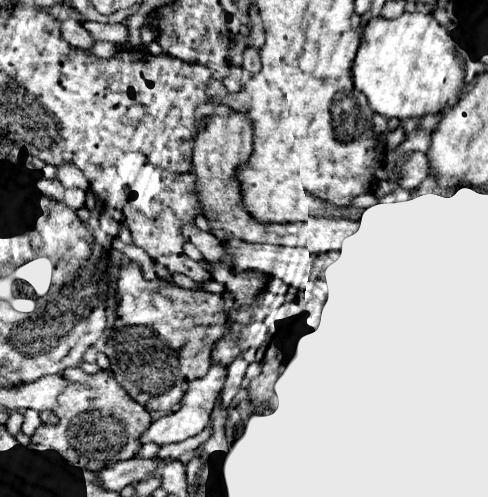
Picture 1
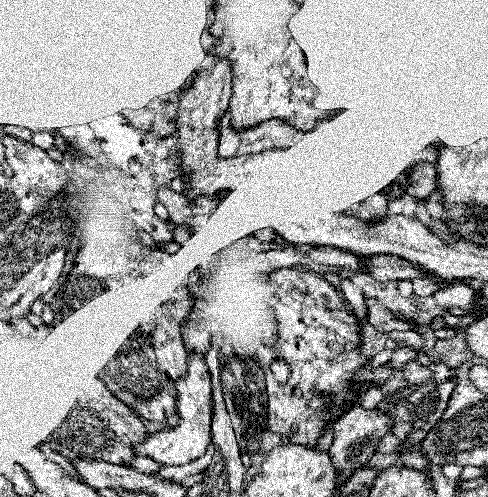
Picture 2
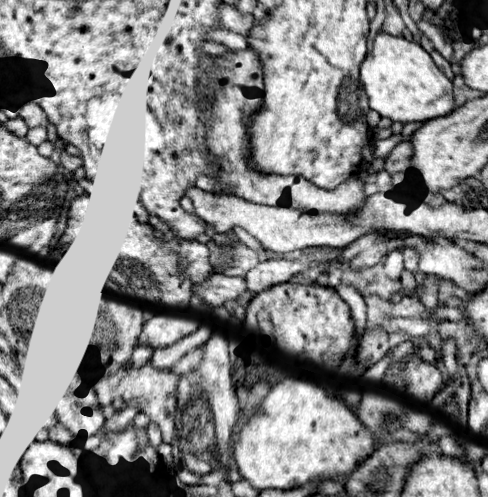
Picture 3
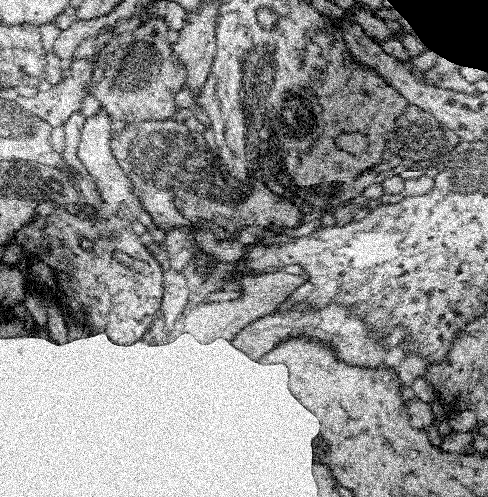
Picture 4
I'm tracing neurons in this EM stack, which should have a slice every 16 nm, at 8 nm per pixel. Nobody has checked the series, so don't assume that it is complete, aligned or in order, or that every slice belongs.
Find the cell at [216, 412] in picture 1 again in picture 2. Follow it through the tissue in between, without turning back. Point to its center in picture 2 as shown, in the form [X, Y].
[221, 479]

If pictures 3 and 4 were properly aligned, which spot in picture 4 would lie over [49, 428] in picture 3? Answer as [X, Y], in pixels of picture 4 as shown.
[78, 9]

